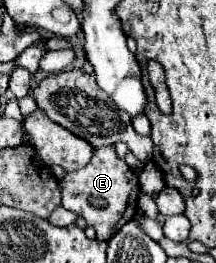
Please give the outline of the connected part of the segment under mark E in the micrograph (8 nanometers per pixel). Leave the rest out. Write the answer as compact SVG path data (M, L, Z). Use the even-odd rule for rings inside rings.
M99 147L93 151L91 161L73 173L67 173L61 185L63 207L83 217L87 225L95 227L97 239L109 241L113 233L117 233L127 221L131 221L137 213L137 197L139 197L139 179L137 173L131 171L123 159L117 157L113 147Z

